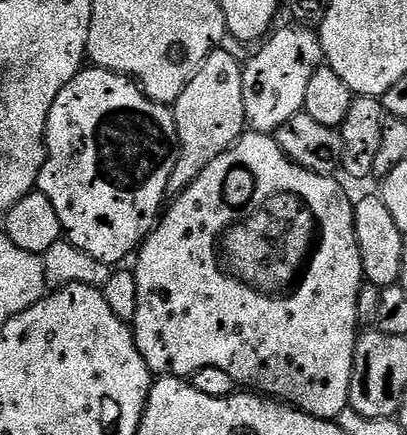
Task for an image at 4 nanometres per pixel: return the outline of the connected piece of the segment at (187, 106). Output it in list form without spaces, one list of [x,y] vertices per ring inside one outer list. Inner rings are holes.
[[[225,49],[211,51],[202,61],[198,73],[178,97],[172,107],[172,116],[176,122],[176,164],[170,173],[168,195],[175,197],[185,191],[189,185],[226,149],[245,134],[244,106],[242,105],[241,60],[236,60]]]

